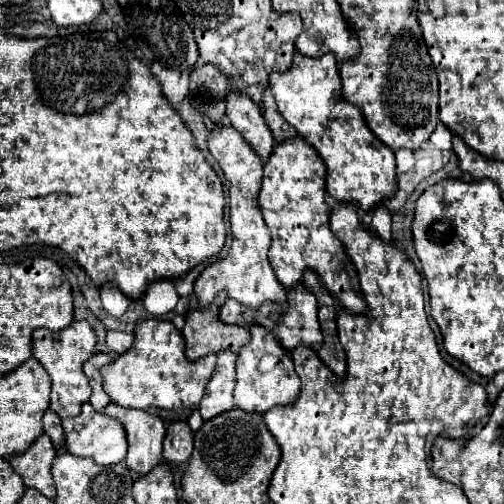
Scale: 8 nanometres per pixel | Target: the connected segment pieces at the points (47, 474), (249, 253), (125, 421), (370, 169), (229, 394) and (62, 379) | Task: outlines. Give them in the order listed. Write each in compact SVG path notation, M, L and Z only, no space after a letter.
M43 433L31 447L29 451L15 455L9 459L11 467L21 475L23 483L27 487L33 487L41 491L47 499L55 499L55 485L51 477L51 463L55 459L55 447L51 439Z
M231 125L223 129L215 129L209 137L209 151L219 163L221 171L225 173L225 179L229 181L229 211L231 211L231 235L233 245L229 249L229 255L207 267L195 281L195 297L199 303L199 309L205 309L213 303L215 295L225 291L231 299L237 303L257 311L265 301L277 303L285 307L287 293L277 283L277 277L273 275L273 269L267 261L267 251L271 247L271 235L263 221L257 197L261 189L261 177L263 177L263 163L257 157L257 153L245 143L241 133L237 133Z
M109 403L103 413L119 419L119 423L125 427L129 441L129 453L125 457L127 469L143 477L163 461L161 451L167 429L165 423L161 423L161 417L139 409L125 409L113 403Z
M295 53L293 67L285 73L271 73L269 87L271 87L271 93L275 95L279 113L285 117L285 121L291 127L295 127L297 133L311 147L315 147L319 157L323 159L323 163L327 167L327 193L333 199L357 205L361 211L371 211L381 201L387 201L393 197L393 191L397 191L395 155L389 147L385 147L379 139L373 137L369 127L365 127L365 119L363 119L361 111L341 97L339 67L337 67L337 59L333 53L327 53L321 59L309 59L301 53Z
M221 351L217 355L217 369L207 385L207 391L199 407L199 413L205 423L235 407L233 387L235 387L235 355L231 351Z
M85 319L79 323L73 321L67 329L59 333L49 333L47 329L33 331L33 357L45 367L53 381L51 411L57 413L61 419L77 417L81 413L81 405L87 403L91 397L91 385L83 373L83 365L87 359L91 359L91 355L95 355L95 331Z

